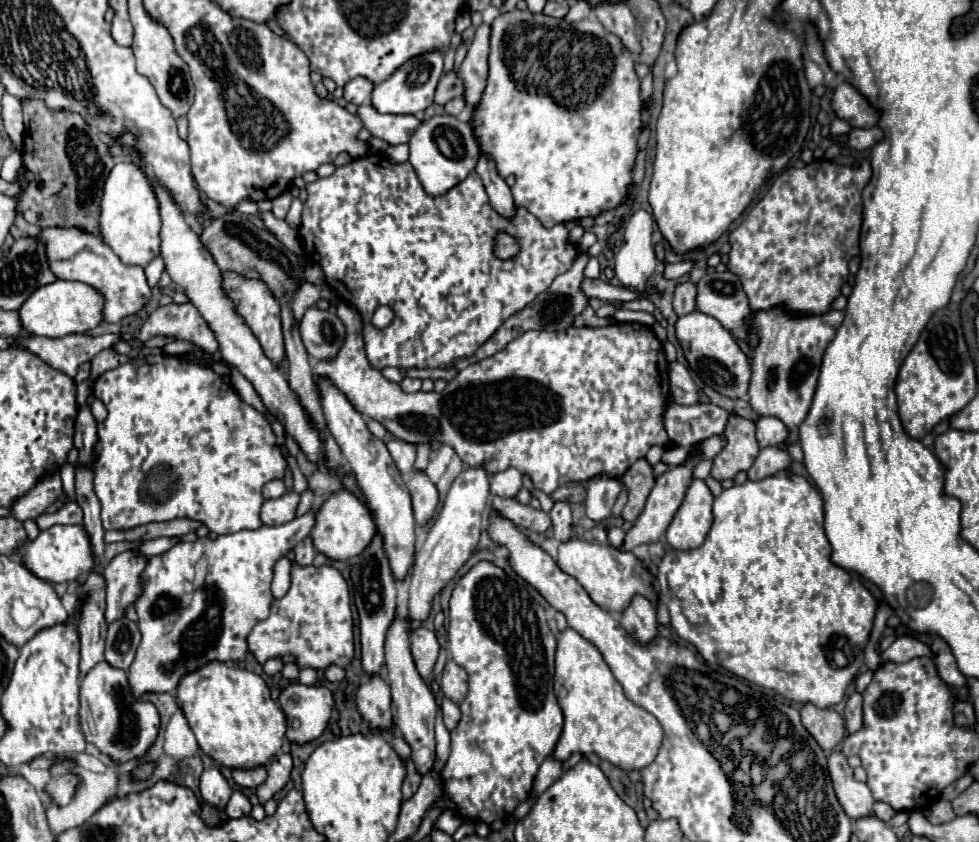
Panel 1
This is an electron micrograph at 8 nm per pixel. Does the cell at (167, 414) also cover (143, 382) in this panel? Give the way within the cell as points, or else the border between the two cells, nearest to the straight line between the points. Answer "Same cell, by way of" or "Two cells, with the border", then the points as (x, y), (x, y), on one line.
Same cell, by way of (158, 400)

